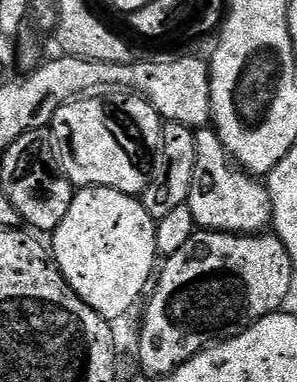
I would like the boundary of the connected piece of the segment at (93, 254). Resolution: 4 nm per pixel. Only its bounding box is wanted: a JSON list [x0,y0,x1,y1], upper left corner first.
[53,187,157,321]

